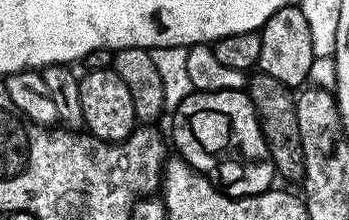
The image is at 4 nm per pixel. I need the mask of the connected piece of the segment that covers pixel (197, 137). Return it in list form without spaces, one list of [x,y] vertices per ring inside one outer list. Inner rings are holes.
[[[245,90],[194,92],[172,115],[176,153],[231,198],[264,194],[274,185],[271,152],[253,101]]]

